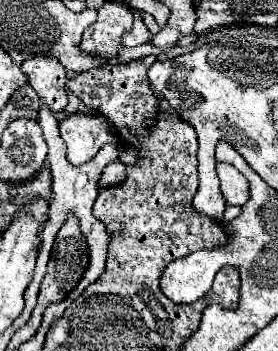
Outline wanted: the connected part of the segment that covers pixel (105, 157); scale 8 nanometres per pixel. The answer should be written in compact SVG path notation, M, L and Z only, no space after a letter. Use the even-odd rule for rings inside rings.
M46 104L40 106L40 112L38 112L38 122L44 130L44 140L48 144L48 162L50 162L50 168L52 168L52 204L50 204L50 218L48 222L44 224L44 230L42 230L42 246L38 250L38 260L36 260L36 270L34 270L34 276L32 276L32 282L30 286L26 288L26 294L24 294L24 300L26 300L26 306L24 306L24 312L18 316L16 320L16 326L20 328L22 324L28 322L34 306L36 306L36 298L38 298L38 290L40 290L40 282L42 282L42 276L46 272L46 264L48 264L48 256L50 256L50 248L52 248L52 242L54 242L54 236L56 232L60 230L60 226L66 222L66 218L70 214L74 214L78 220L80 220L80 228L92 248L92 260L96 260L96 252L100 252L100 248L104 248L104 232L106 230L106 224L100 222L98 218L94 218L92 214L92 204L98 196L98 190L102 188L112 188L112 186L120 186L124 180L126 180L126 164L122 164L118 160L118 146L116 144L106 144L88 164L84 166L74 166L66 160L66 144L64 140L60 138L58 134L58 120L52 116L50 108ZM114 162L114 164L110 164ZM104 170L104 172L102 172ZM100 180L100 184L98 184Z

